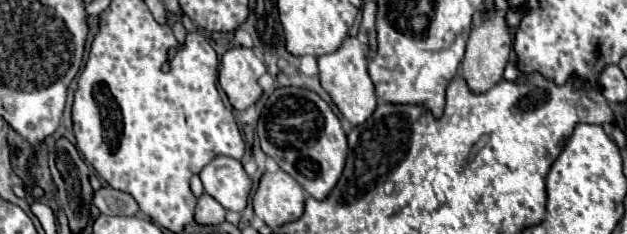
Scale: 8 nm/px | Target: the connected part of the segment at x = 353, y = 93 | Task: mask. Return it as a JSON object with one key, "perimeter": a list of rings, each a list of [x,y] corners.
{"perimeter":[[[348,37],[338,51],[318,57],[320,83],[326,89],[326,93],[330,95],[330,99],[334,101],[334,105],[340,109],[342,117],[348,119],[352,127],[356,127],[362,121],[366,121],[374,113],[374,109],[376,109],[374,83],[368,77],[366,55],[368,55],[366,39],[362,39],[362,37],[360,39],[358,37]]]}

